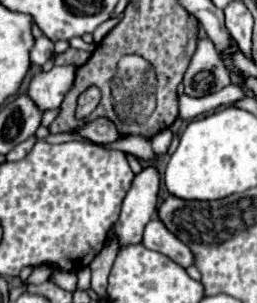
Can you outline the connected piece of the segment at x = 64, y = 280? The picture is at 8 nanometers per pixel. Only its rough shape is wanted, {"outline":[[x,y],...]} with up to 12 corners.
{"outline":[[52,269],[58,287],[76,287],[76,273]]}

